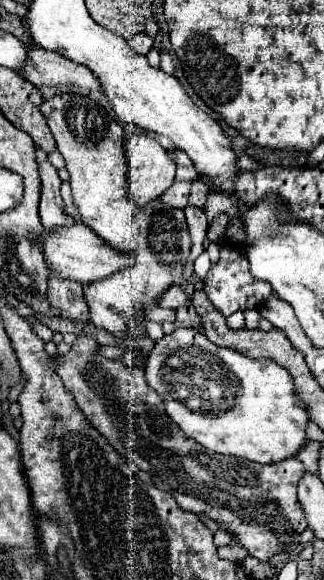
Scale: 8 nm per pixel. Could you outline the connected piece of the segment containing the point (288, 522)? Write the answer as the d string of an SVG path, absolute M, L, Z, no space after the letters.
M76 334L72 348L56 358L56 374L74 396L78 410L110 446L148 472L158 490L174 494L174 500L186 512L206 516L228 534L234 534L250 556L270 560L280 552L300 554L300 534L308 528L308 522L296 492L306 466L298 458L264 466L198 446L170 422L160 394L144 378L144 366L122 366L120 360L98 354L98 346L96 338Z

